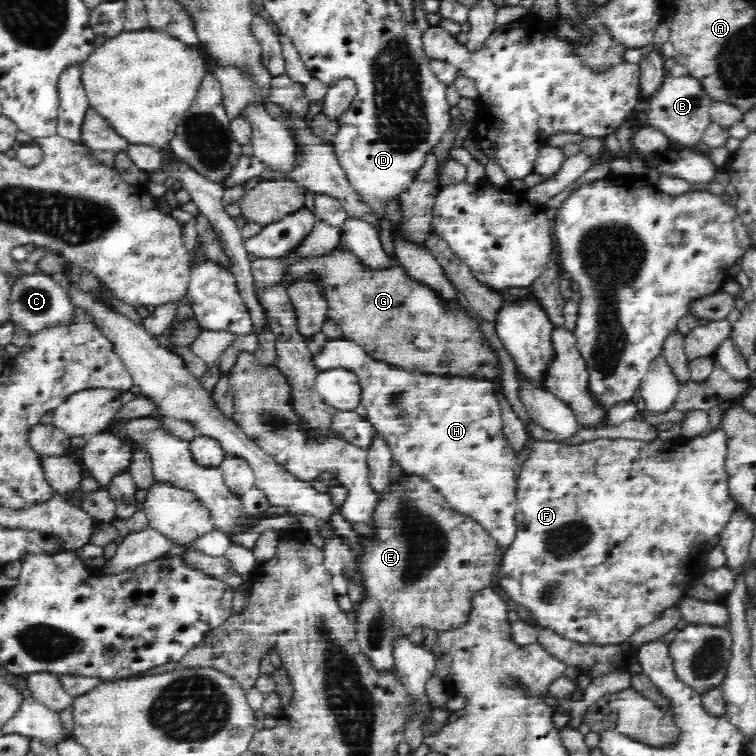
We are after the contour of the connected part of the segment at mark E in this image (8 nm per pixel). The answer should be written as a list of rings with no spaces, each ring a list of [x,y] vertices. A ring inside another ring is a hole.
[[[402,473],[398,480],[392,479],[389,488],[392,492],[379,499],[379,507],[376,508],[373,538],[362,536],[364,552],[357,558],[357,565],[367,595],[352,609],[356,612],[354,625],[357,643],[378,675],[387,675],[387,672],[394,670],[394,634],[410,635],[416,627],[423,625],[436,631],[460,625],[468,616],[472,592],[489,586],[500,559],[500,548],[484,528],[470,516],[452,508],[430,483]]]

